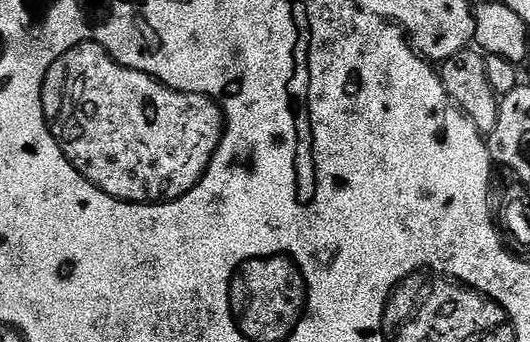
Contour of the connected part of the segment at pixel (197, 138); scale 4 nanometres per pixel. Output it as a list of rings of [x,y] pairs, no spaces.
[[[86,41],[75,45],[69,51],[65,51],[65,55],[61,55],[61,59],[53,63],[53,67],[49,67],[43,80],[41,103],[49,131],[55,136],[61,151],[67,156],[69,163],[73,163],[75,170],[89,183],[105,191],[105,195],[134,205],[179,205],[179,201],[187,201],[187,197],[191,197],[191,193],[195,193],[195,189],[199,189],[199,185],[207,181],[207,173],[211,173],[209,163],[225,135],[225,129],[231,129],[231,121],[227,117],[227,105],[223,105],[223,97],[217,99],[215,93],[208,95],[202,91],[179,93],[156,81],[147,73],[117,63],[96,41]]]

